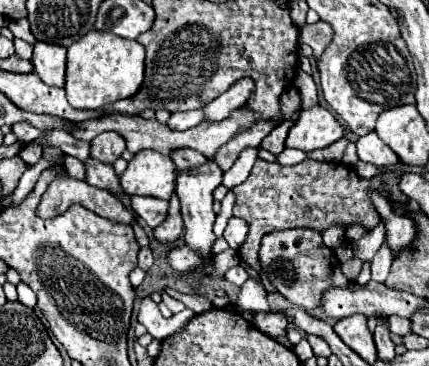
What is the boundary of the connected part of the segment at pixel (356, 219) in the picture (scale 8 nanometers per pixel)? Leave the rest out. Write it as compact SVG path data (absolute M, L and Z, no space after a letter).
M256 159L248 179L240 185L236 185L232 189L232 193L236 195L236 203L234 203L234 215L244 219L248 223L248 235L246 235L246 241L242 243L242 247L238 249L240 257L250 263L254 269L260 271L258 267L258 249L260 249L260 239L270 233L270 231L278 231L278 229L292 229L292 227L308 227L308 229L316 229L316 231L324 231L326 227L330 225L352 225L352 223L362 223L364 227L370 227L374 229L374 225L380 223L380 215L378 211L372 207L368 195L366 195L366 189L368 187L374 187L378 189L380 193L386 193L390 189L392 193L392 201L394 203L404 203L406 197L400 193L398 189L398 177L392 177L392 175L384 175L384 177L372 177L370 181L368 179L362 179L358 177L358 173L352 169L352 167L344 167L342 163L324 163L324 161L314 161L314 159L306 159L298 165L292 165L292 167L286 167L286 165L280 165L280 163L268 163L264 159Z

